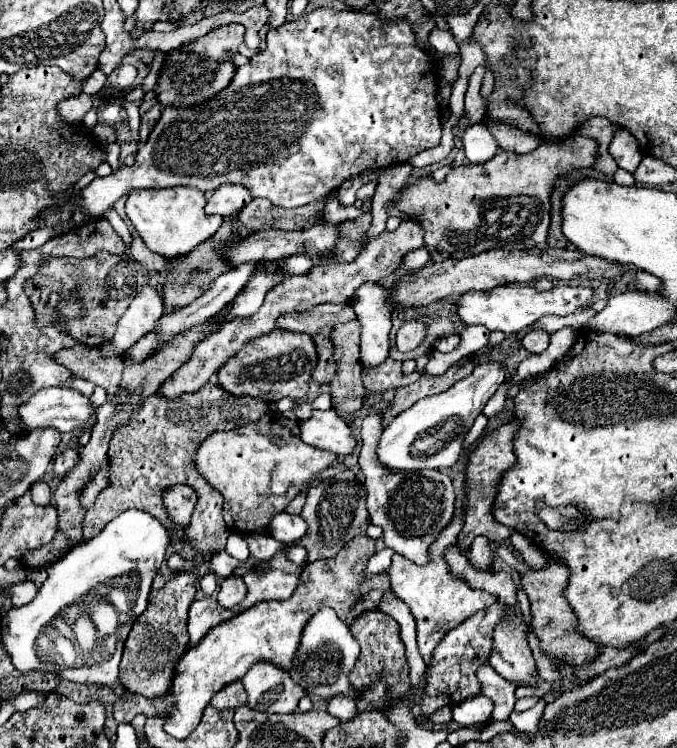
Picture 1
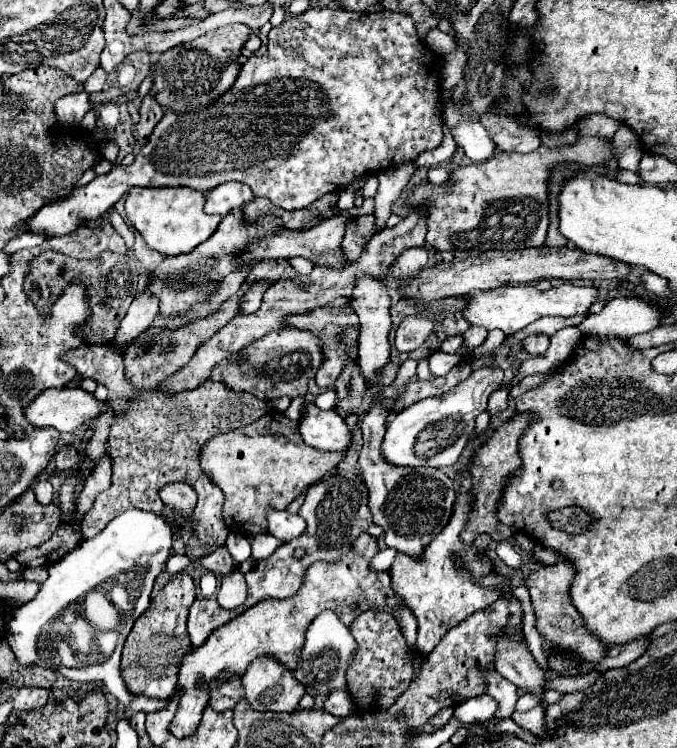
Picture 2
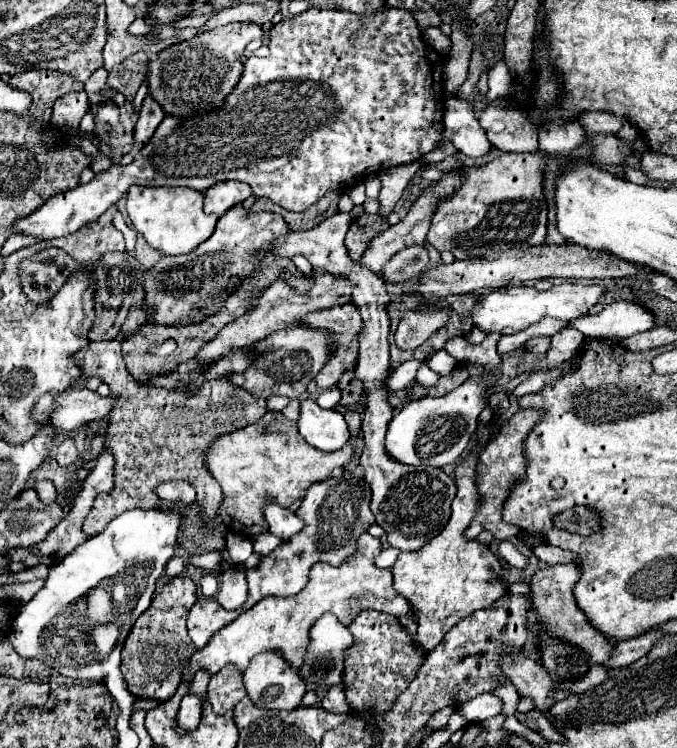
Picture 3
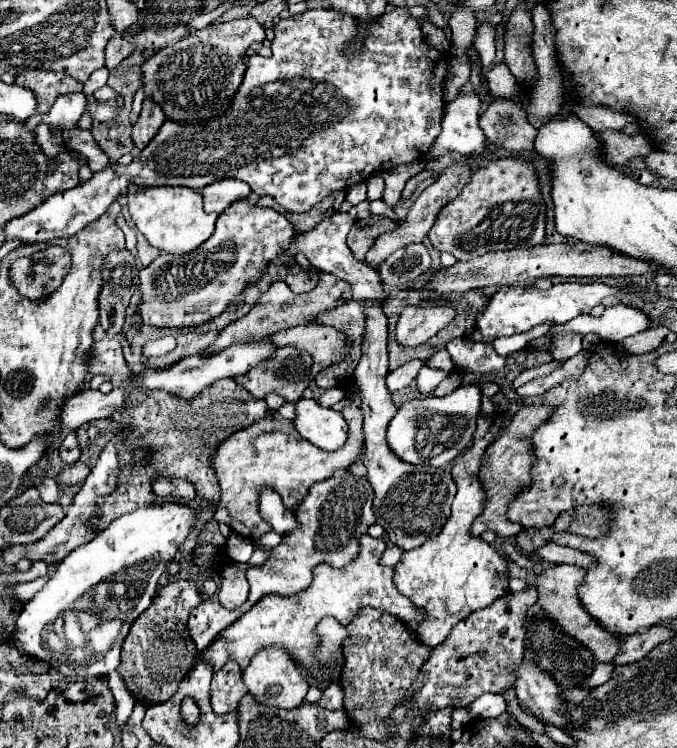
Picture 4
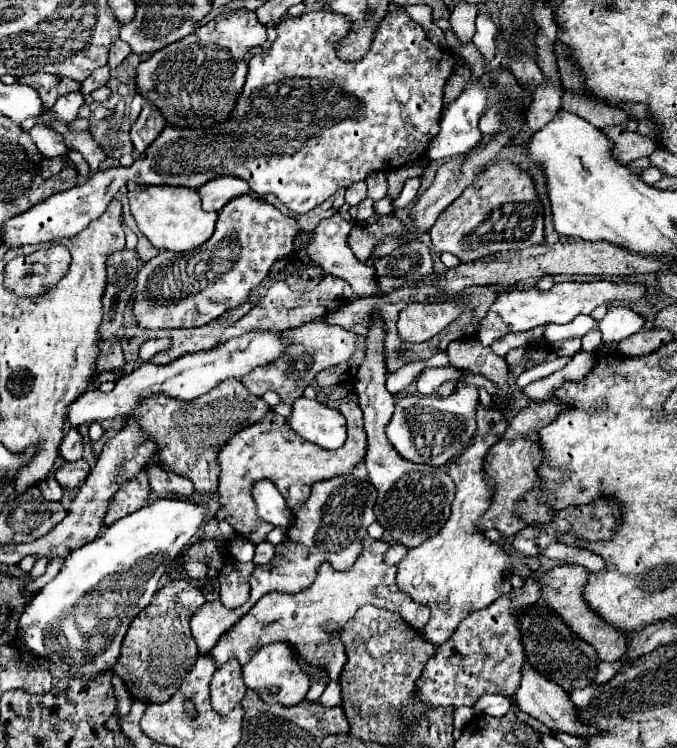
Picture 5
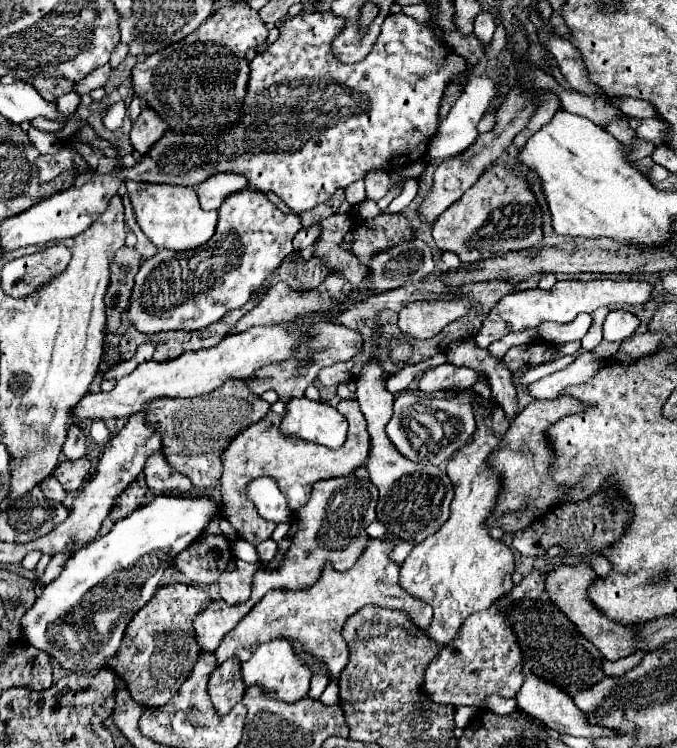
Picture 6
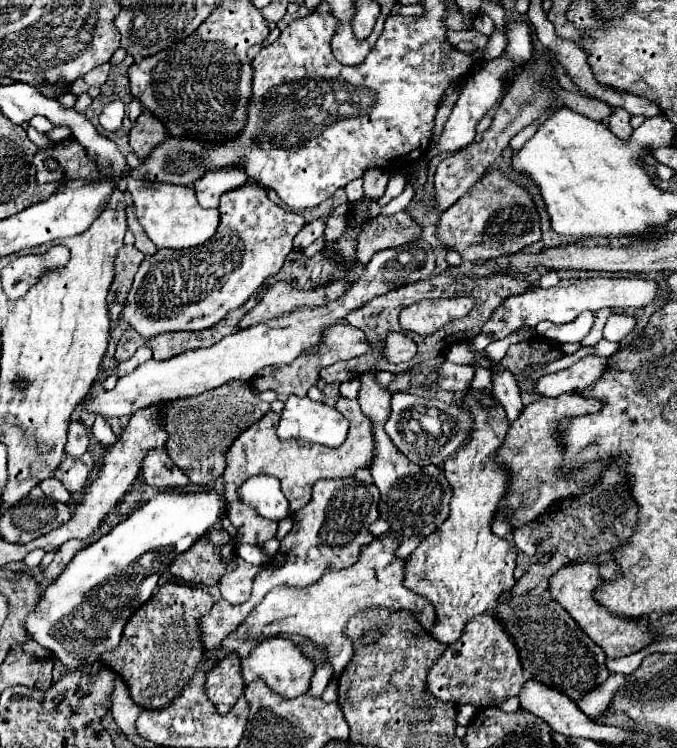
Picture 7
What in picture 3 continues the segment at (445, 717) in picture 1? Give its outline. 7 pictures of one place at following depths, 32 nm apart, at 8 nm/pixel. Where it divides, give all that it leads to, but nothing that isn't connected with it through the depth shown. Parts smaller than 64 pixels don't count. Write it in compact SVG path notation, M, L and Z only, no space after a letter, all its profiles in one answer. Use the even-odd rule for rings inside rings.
M446 707L440 712L434 712L434 716L430 716L428 724L426 724L426 730L430 732L438 732L438 730L444 730L448 726L448 720L450 720L450 714L454 712L454 708Z

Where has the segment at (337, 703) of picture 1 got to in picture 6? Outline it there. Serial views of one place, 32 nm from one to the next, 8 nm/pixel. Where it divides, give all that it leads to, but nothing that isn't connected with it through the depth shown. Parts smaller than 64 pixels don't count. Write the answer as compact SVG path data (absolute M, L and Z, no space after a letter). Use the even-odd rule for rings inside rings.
M330 680L330 684L326 686L324 694L320 696L320 700L322 700L324 704L336 704L336 702L338 702L338 682Z

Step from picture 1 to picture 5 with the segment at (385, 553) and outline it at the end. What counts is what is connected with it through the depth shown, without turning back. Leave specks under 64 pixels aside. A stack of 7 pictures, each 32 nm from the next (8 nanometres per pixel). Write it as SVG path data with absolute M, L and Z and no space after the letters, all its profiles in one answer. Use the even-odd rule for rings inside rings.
M396 542L396 544L392 544L392 548L386 552L386 560L388 560L388 564L398 564L400 560L404 560L406 554L408 554L408 548L406 548L404 544Z

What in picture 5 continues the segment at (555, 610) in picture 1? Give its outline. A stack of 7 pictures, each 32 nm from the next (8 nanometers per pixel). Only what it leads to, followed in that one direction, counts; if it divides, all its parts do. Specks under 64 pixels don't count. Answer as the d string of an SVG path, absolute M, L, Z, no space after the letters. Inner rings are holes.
M564 564L564 566L556 566L550 572L546 572L540 582L542 582L542 596L544 596L544 604L548 608L552 608L554 612L558 612L560 616L564 616L564 620L568 620L568 626L582 638L588 640L600 660L604 662L616 662L620 660L626 652L628 652L628 638L630 632L624 632L612 624L608 624L604 618L600 618L584 600L584 586L588 584L588 576L590 570L578 564Z

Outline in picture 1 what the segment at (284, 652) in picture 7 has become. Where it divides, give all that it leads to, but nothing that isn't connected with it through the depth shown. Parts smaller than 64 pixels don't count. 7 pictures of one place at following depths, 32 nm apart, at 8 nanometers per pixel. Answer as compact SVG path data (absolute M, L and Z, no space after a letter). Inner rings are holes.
M256 662L242 678L248 704L260 712L290 714L296 712L300 698L306 694L288 674L272 662Z

